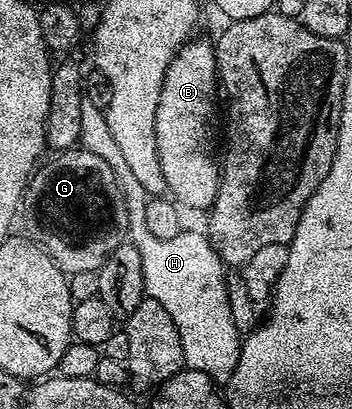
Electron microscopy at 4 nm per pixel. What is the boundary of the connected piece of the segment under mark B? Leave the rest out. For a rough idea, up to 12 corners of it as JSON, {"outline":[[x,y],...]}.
{"outline":[[213,42],[172,56],[158,95],[167,192],[211,210],[218,74]]}

